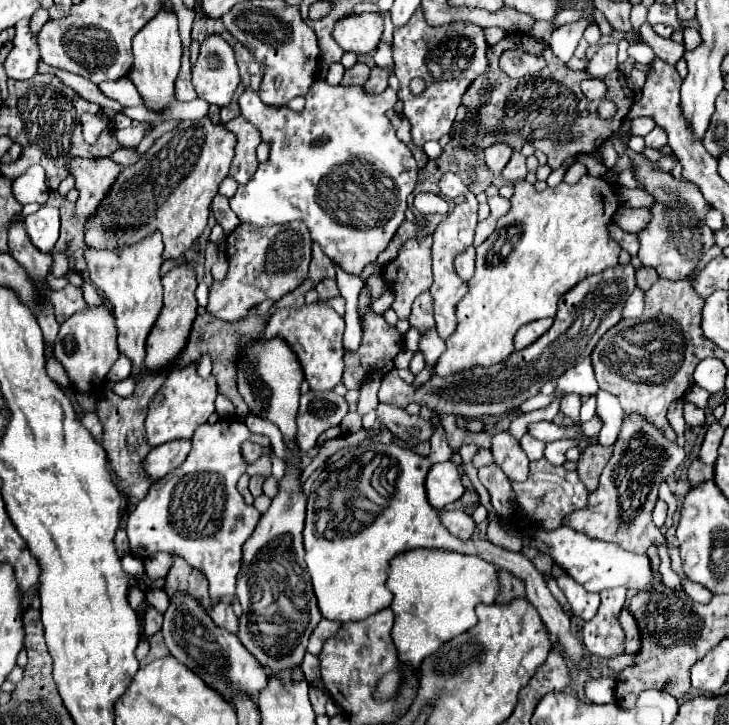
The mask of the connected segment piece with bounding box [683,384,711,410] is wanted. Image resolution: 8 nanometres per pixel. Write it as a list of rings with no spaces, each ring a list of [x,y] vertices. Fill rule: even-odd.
[[[695,384],[695,386],[689,388],[689,392],[683,396],[683,400],[685,400],[685,402],[691,402],[693,406],[705,410],[705,408],[709,408],[709,396],[711,396],[711,394],[709,394],[707,390],[703,390],[703,388],[699,388],[699,386]]]

